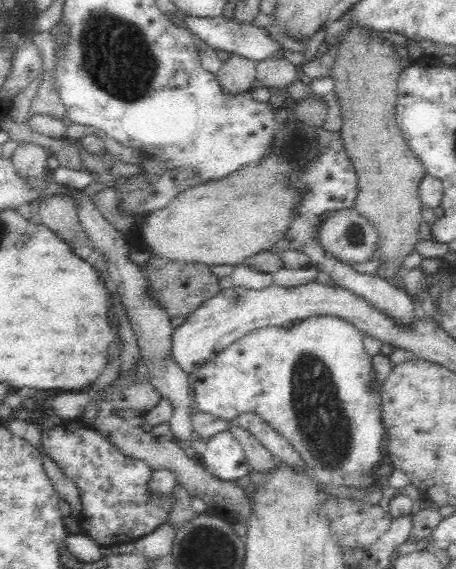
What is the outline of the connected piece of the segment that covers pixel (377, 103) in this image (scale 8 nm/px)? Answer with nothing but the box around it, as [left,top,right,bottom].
[332,28,426,282]

